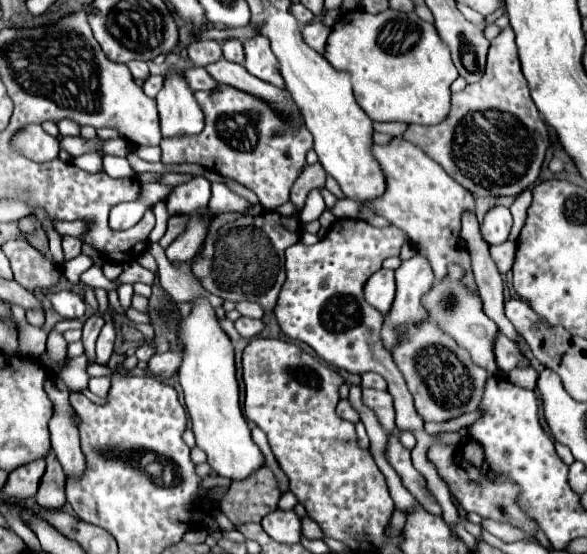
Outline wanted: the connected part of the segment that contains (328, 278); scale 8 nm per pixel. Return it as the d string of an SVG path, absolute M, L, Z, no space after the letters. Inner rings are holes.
M337 220L329 228L327 236L321 238L317 244L305 246L303 242L297 242L289 246L285 250L287 280L281 288L275 306L275 316L283 334L287 334L293 340L309 344L327 364L343 368L353 374L377 372L387 380L389 394L393 396L397 428L409 430L417 438L417 446L411 452L413 466L425 476L427 488L443 508L443 520L451 526L459 522L459 512L451 500L447 484L441 480L435 466L427 460L427 448L437 440L457 444L461 436L457 432L447 432L437 438L423 430L423 420L415 412L413 396L405 386L405 378L381 344L379 332L383 326L383 314L369 306L363 296L365 280L381 268L385 258L399 256L399 250L405 242L407 242L405 232L395 226L375 228L363 220Z

